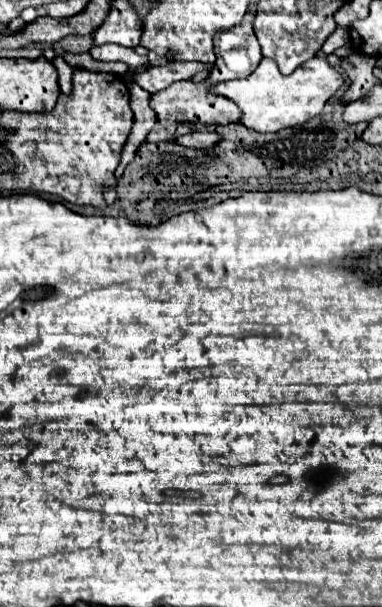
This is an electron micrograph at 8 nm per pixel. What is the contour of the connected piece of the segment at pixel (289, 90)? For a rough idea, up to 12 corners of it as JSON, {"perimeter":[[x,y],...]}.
{"perimeter":[[262,58],[212,92],[242,124],[278,132],[316,118],[344,78],[326,58],[288,76]]}

